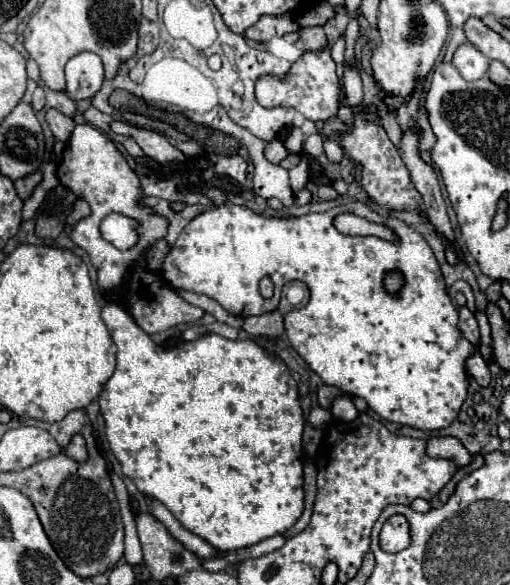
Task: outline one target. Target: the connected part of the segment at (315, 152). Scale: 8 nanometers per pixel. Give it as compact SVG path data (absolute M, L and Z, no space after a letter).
M319 134L309 136L309 138L305 140L305 144L303 144L303 150L305 150L307 154L311 154L311 156L319 156L319 154L323 152L323 138L321 138Z

